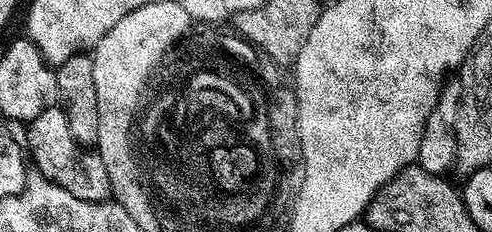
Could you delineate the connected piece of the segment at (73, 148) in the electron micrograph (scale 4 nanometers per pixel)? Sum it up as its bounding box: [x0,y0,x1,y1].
[25,104,111,202]

